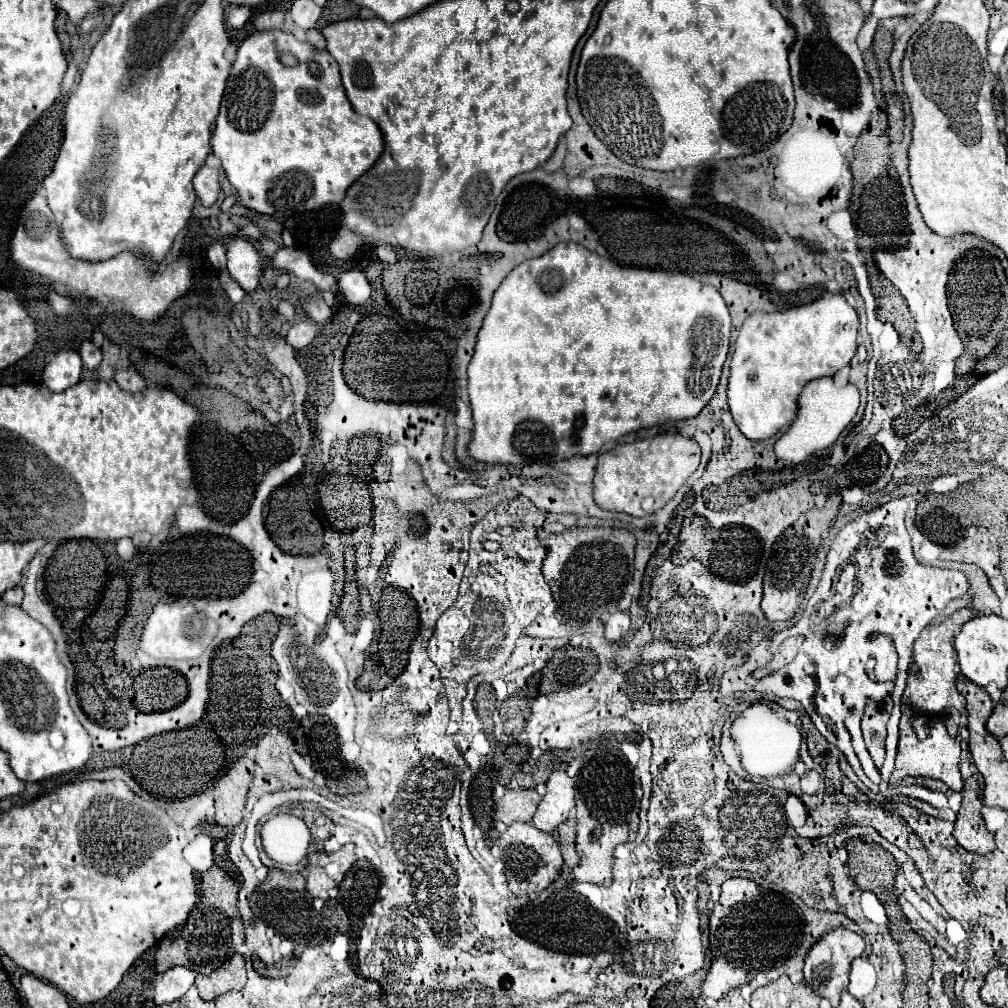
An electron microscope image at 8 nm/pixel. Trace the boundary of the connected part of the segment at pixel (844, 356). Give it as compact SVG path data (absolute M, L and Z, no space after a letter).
M824 292L818 300L798 308L748 316L736 338L726 388L728 406L740 432L750 440L766 440L788 426L796 412L798 390L812 378L834 376L852 360L858 346L856 330L858 316L840 292Z

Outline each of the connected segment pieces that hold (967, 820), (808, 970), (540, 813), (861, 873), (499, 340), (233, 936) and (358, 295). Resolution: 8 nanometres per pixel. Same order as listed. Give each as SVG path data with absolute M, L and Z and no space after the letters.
M972 774L964 780L962 788L962 808L958 810L958 820L954 826L954 840L968 852L988 854L996 848L994 834L984 826L980 808L982 802L982 776Z
M834 928L828 934L824 934L806 954L806 962L804 962L804 980L808 982L808 986L812 986L820 996L828 998L832 1002L832 1006L838 1006L840 1002L840 994L842 990L848 986L848 970L850 964L856 956L860 956L864 952L864 940L862 936L858 936L852 930L846 928Z
M564 770L552 772L546 782L546 794L532 818L534 826L538 830L552 832L558 824L562 824L574 810L574 792L574 782Z
M848 842L848 866L860 890L872 890L882 898L888 898L888 892L894 892L894 876L898 872L892 854L884 854L880 846L868 842Z
M560 242L546 254L526 260L520 266L516 266L502 280L502 284L496 288L492 296L490 310L484 316L482 328L476 336L474 356L468 366L468 396L470 396L470 406L472 406L474 432L472 432L472 440L466 446L466 452L470 458L478 460L478 450L502 450L502 442L510 442L508 444L510 448L506 454L542 454L544 464L550 464L558 460L568 460L578 454L582 456L598 454L606 442L618 440L620 436L628 432L636 432L640 428L652 428L654 424L664 424L666 420L692 418L708 404L708 400L716 392L716 386L722 374L722 366L728 354L728 344L730 344L730 314L728 314L724 298L714 286L702 284L684 272L664 272L664 270L620 266L610 258L602 258L586 250L582 244Z
M218 866L206 870L200 882L200 904L192 910L186 926L176 938L162 938L156 948L156 972L166 972L174 966L186 966L198 974L210 974L236 954L244 942L244 924L236 908L238 884Z
M344 272L338 278L338 290L354 306L360 306L370 298L370 284L362 272Z

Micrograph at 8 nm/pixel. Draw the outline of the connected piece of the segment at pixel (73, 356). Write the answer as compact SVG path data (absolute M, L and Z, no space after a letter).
M64 350L64 352L58 352L52 362L46 364L46 368L42 372L42 382L52 392L62 392L62 390L78 384L80 374L82 374L80 354L74 350Z

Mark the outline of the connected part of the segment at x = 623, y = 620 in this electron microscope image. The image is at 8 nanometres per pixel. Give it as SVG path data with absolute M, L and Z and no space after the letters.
M616 608L606 620L606 638L620 640L628 632L628 626L630 626L630 614Z

